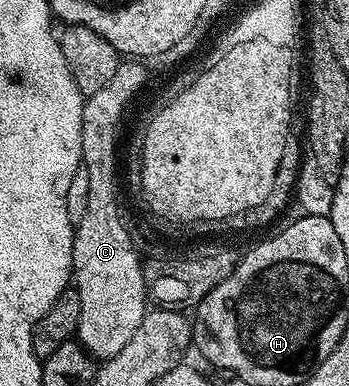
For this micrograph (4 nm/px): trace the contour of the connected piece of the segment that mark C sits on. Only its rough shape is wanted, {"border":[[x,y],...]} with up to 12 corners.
{"border":[[145,64],[82,102],[88,211],[76,223],[76,340],[120,355],[148,312],[118,210],[118,124]]}

